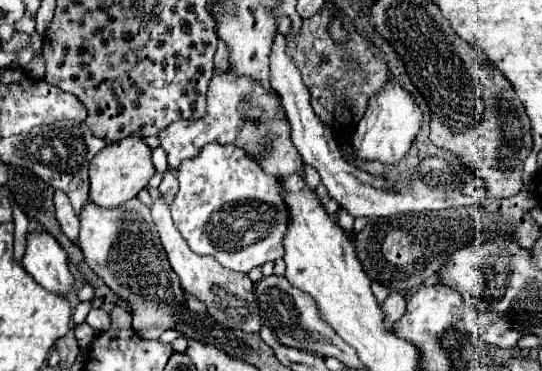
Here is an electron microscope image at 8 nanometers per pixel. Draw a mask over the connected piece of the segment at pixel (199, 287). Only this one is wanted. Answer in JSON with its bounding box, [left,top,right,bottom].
[146,186,262,334]

